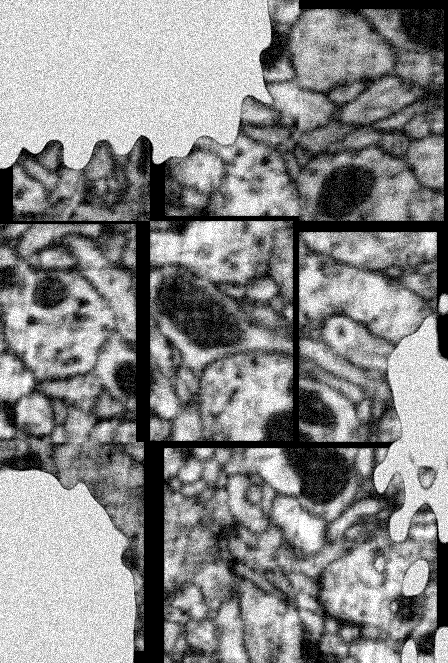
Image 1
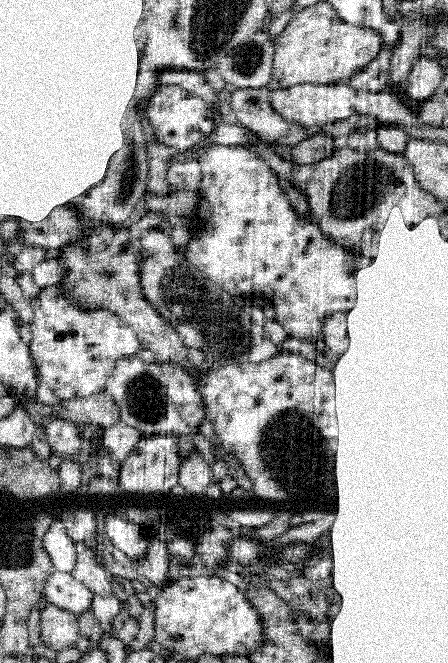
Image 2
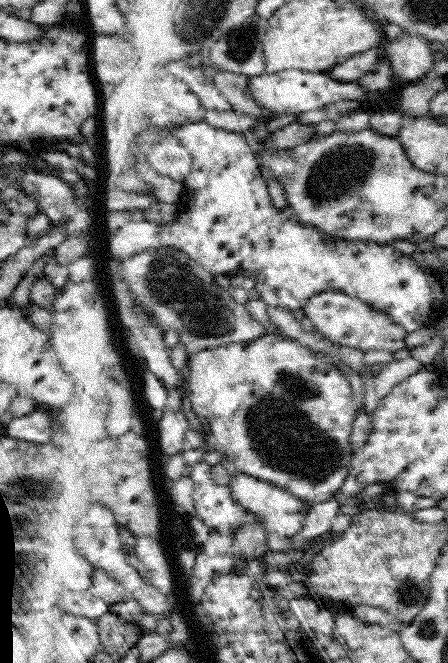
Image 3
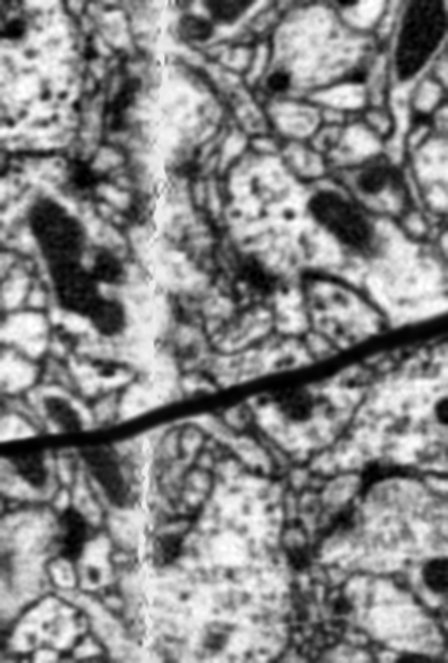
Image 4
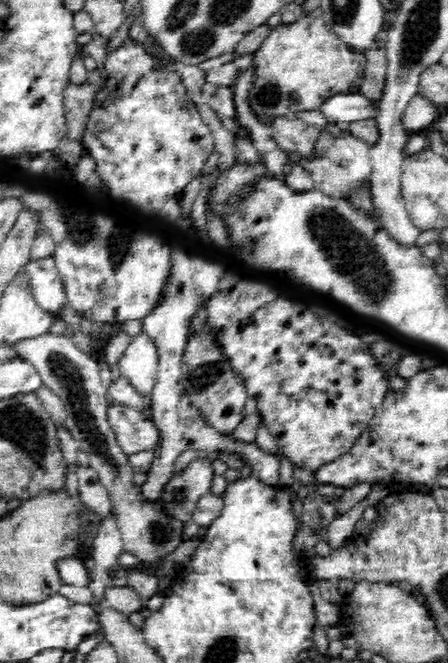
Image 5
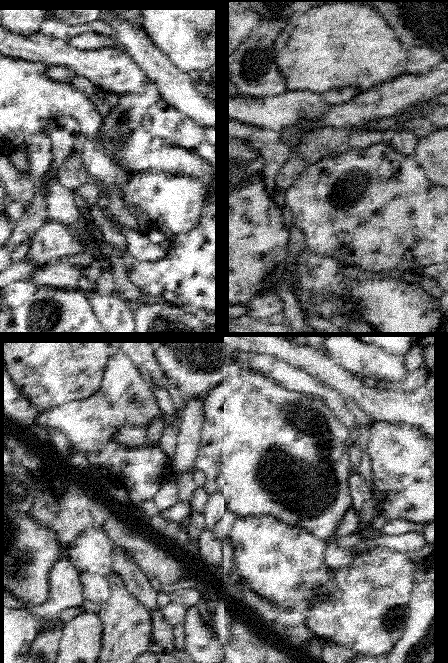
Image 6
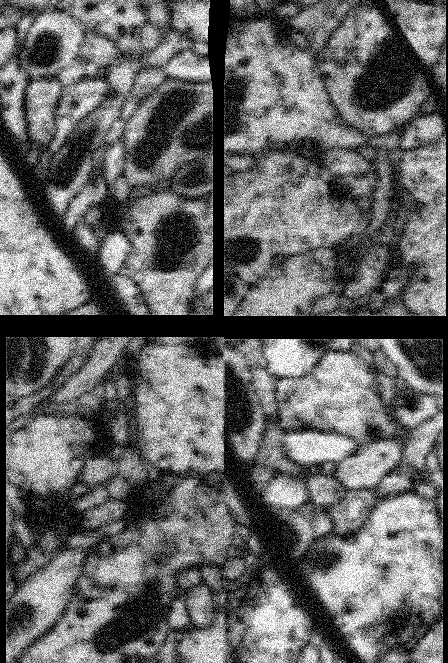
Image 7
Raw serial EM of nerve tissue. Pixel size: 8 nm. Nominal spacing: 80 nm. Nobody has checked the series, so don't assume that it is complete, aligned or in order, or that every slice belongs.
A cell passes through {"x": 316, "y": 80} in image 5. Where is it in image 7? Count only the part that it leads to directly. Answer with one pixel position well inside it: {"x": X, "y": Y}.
{"x": 339, "y": 395}

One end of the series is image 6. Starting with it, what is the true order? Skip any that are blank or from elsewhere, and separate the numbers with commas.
6, 1, 3, 2, 7, 4, 5

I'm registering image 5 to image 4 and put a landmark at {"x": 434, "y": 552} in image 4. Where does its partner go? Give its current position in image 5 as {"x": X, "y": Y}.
{"x": 443, "y": 568}

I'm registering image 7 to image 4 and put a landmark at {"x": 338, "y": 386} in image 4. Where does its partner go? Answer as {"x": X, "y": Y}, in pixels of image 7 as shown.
{"x": 344, "y": 64}

